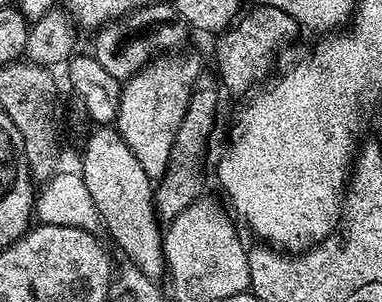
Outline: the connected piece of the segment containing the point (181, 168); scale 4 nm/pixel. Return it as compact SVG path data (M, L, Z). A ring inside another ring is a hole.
M202 70L193 87L187 114L183 114L183 122L179 122L167 170L156 181L153 190L153 204L157 208L157 219L162 225L168 226L172 220L179 218L179 214L202 195L201 171L205 168L205 155L209 152L213 127L217 124L217 92L219 93L219 84L214 73Z

